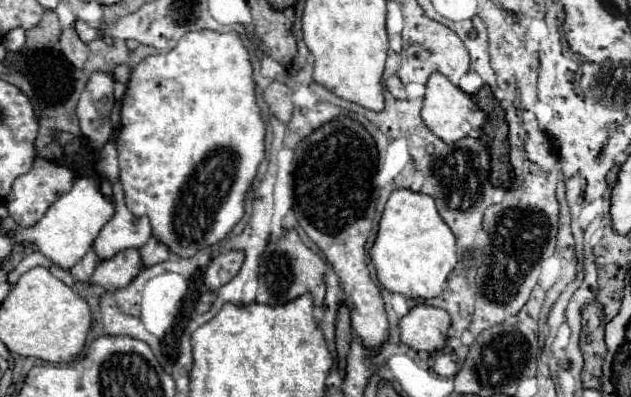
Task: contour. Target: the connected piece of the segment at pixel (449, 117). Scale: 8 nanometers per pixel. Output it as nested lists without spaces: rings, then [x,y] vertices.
[[[433,74],[427,80],[427,94],[425,94],[425,102],[423,102],[423,110],[421,110],[421,118],[427,124],[427,128],[439,136],[443,142],[453,144],[465,136],[469,136],[471,132],[479,132],[485,124],[485,112],[473,102],[473,98],[469,94],[465,94],[459,86],[451,84],[449,78],[445,78],[443,74]]]

